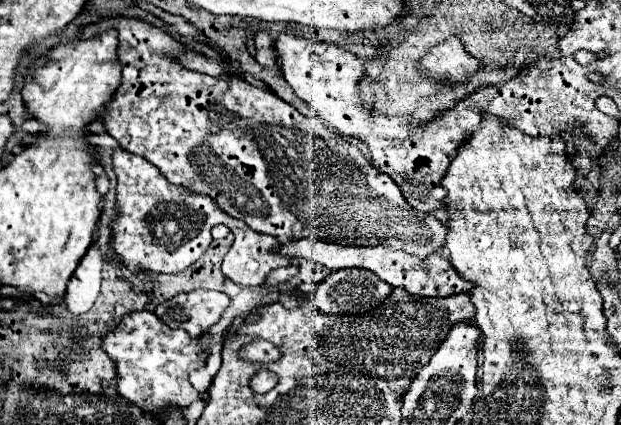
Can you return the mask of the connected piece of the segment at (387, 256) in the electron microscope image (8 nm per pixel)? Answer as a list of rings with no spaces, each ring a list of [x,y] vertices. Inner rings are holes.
[[[303,238],[303,240],[291,240],[287,244],[283,244],[281,254],[289,254],[295,258],[307,258],[313,262],[319,262],[331,270],[339,270],[339,268],[365,268],[371,270],[373,274],[377,274],[381,280],[385,280],[391,286],[401,286],[405,288],[409,294],[415,296],[453,296],[453,294],[461,294],[461,292],[471,292],[473,284],[463,280],[457,270],[453,268],[453,264],[443,258],[441,254],[433,252],[429,254],[425,260],[419,260],[403,250],[391,250],[385,246],[373,246],[373,248],[361,248],[361,246],[341,246],[341,244],[327,244],[315,238]]]

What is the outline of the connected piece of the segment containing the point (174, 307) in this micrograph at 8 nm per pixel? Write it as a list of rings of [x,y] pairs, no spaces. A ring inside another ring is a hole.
[[[193,290],[177,294],[169,302],[157,306],[155,314],[169,328],[181,328],[191,338],[199,338],[205,330],[219,322],[229,306],[229,296],[213,290]]]

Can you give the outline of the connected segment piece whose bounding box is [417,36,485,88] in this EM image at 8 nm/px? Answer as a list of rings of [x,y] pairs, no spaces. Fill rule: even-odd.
[[[449,36],[441,44],[433,46],[419,62],[417,72],[443,82],[449,88],[463,84],[467,78],[477,76],[485,68],[483,62],[473,58],[459,36]]]

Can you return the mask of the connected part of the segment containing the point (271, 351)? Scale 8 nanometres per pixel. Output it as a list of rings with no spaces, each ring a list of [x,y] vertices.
[[[261,338],[239,348],[237,354],[239,354],[239,358],[243,358],[247,362],[255,362],[255,364],[271,364],[281,358],[281,350],[277,350],[275,344],[261,340]]]

